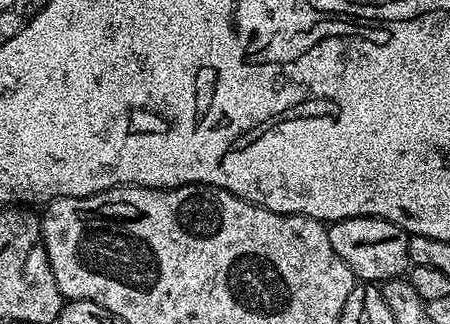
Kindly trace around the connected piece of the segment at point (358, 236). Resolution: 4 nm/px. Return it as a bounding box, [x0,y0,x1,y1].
[327,216,410,282]

